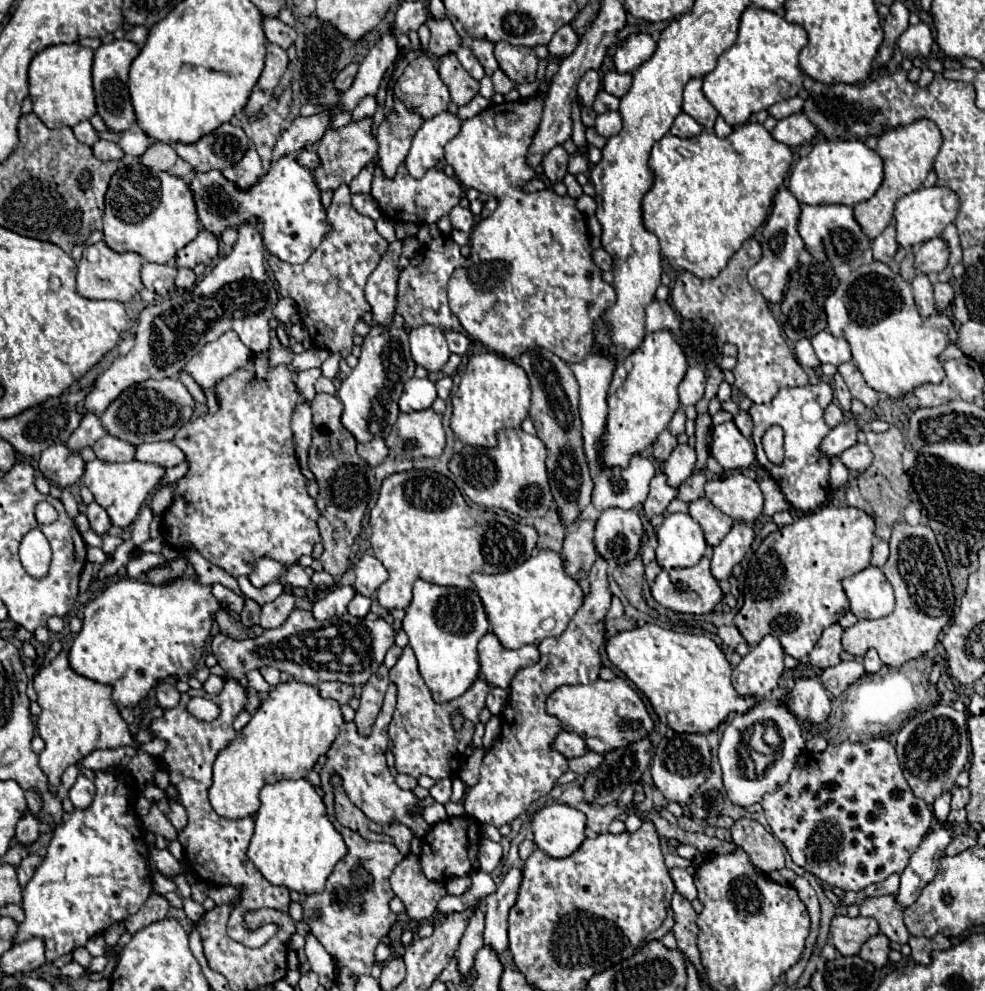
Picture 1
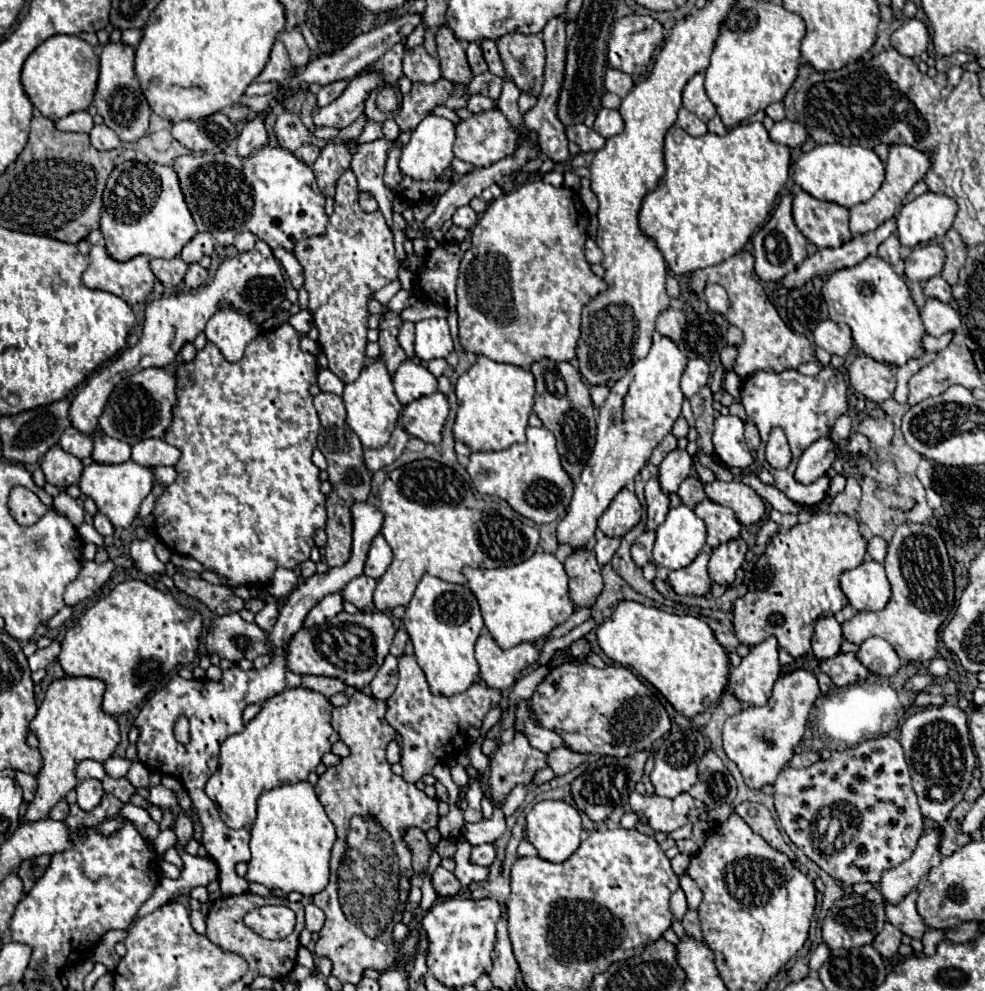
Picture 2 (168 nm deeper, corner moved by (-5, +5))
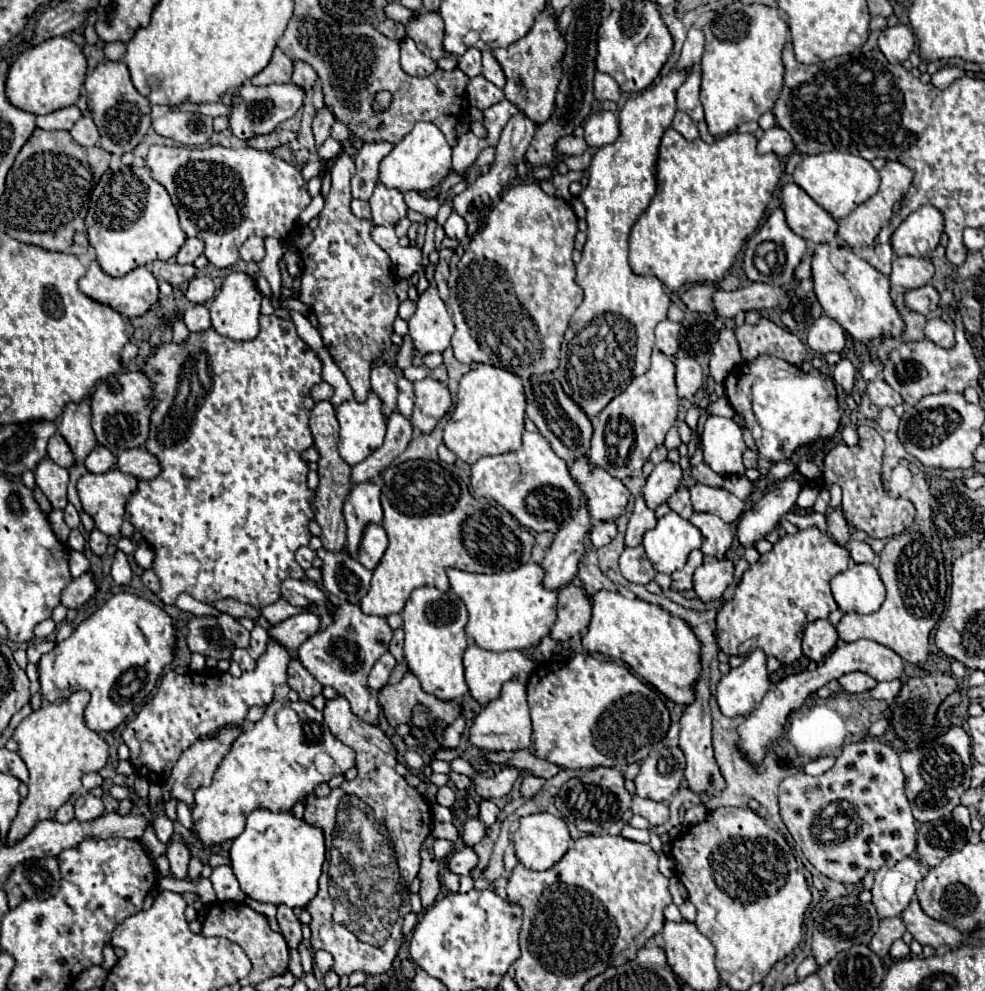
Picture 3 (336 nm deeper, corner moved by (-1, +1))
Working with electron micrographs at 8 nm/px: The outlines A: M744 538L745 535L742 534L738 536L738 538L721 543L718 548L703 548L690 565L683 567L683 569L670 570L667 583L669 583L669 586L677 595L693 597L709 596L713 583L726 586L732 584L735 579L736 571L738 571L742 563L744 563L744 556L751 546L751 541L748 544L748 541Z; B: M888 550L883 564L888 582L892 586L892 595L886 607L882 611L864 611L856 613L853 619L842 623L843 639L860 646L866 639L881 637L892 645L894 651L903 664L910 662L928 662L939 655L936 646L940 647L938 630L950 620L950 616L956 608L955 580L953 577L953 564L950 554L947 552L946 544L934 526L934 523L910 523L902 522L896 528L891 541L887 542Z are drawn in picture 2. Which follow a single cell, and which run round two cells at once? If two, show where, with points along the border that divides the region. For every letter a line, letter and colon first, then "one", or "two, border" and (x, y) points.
A: two, border (711, 549), (707, 562), (707, 572), (713, 582)
B: one

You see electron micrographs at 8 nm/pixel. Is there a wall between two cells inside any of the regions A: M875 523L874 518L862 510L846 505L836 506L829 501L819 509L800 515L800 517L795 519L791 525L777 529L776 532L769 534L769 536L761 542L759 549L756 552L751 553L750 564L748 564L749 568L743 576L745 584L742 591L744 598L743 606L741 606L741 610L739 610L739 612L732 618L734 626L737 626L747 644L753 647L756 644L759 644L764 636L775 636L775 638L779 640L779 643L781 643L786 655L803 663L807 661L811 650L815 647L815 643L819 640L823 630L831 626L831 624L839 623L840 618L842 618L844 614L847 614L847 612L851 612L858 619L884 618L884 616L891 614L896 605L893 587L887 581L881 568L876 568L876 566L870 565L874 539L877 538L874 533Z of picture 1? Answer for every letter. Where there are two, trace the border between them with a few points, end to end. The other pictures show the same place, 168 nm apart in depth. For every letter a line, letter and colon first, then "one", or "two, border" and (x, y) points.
A: two, border (869, 565), (846, 576), (840, 582), (845, 597), (848, 600), (850, 611)

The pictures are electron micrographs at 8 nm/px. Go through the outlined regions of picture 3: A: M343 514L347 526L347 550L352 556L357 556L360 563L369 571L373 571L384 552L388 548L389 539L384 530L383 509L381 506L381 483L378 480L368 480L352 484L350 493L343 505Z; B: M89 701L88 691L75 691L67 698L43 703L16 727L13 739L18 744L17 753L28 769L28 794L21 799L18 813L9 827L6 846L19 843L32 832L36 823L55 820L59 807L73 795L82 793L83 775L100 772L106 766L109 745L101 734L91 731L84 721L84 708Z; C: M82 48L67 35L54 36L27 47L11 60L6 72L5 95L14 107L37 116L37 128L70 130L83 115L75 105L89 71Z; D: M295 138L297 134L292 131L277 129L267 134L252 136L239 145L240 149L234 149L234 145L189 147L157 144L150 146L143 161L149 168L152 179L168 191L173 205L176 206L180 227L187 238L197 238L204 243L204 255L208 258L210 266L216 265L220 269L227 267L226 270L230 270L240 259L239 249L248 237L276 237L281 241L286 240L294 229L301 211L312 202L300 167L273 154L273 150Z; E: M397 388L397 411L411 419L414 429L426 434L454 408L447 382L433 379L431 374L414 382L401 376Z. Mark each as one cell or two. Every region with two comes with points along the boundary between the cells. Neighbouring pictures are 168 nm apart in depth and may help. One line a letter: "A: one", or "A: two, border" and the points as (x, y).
A: two, border (380, 524), (370, 522), (363, 529), (357, 547), (357, 555)
B: one
C: two, border (74, 104), (69, 104), (37, 116)
D: two, border (243, 144), (258, 149), (272, 152)
E: two, border (413, 382), (414, 403), (410, 417)

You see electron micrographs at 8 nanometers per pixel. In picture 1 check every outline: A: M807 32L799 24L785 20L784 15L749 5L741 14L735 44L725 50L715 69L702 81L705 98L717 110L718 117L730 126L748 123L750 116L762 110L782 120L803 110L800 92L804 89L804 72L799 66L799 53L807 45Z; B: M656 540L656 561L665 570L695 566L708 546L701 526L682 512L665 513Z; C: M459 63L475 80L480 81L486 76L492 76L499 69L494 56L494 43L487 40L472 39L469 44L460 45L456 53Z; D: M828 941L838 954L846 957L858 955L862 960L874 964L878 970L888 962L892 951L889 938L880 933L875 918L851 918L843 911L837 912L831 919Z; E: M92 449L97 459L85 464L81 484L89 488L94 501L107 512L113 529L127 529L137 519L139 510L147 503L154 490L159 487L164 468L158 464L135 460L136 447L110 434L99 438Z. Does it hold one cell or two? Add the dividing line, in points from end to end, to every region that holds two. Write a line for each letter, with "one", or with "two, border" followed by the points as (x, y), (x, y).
A: two, border (799, 95), (783, 99), (767, 109)
B: one
C: two, border (469, 44), (469, 48), (485, 74)
D: two, border (879, 933), (875, 933), (859, 949), (858, 954)
E: two, border (97, 459), (109, 463), (133, 459)

